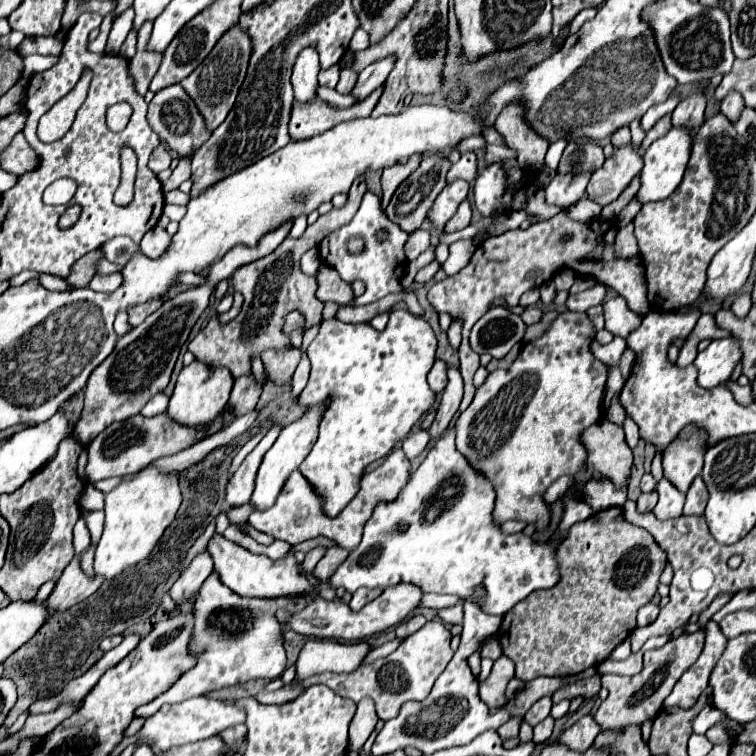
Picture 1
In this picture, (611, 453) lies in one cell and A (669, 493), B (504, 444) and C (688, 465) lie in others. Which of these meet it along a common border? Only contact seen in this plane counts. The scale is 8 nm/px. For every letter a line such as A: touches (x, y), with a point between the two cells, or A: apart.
A: apart
B: touches (584, 445)
C: apart

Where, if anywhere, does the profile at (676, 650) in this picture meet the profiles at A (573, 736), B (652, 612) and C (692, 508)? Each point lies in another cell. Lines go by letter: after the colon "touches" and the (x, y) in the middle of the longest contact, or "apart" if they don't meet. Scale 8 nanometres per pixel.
A: touches (597, 724)
B: apart
C: apart

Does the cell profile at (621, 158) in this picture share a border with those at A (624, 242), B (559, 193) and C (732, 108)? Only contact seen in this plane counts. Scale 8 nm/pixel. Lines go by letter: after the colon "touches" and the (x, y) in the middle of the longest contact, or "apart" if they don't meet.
A: apart
B: touches (587, 184)
C: apart

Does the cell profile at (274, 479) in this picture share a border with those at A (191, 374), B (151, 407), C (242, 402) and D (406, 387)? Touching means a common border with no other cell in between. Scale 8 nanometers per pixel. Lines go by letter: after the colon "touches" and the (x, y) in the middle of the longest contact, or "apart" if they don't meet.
A: apart
B: apart
C: apart
D: touches (316, 438)

